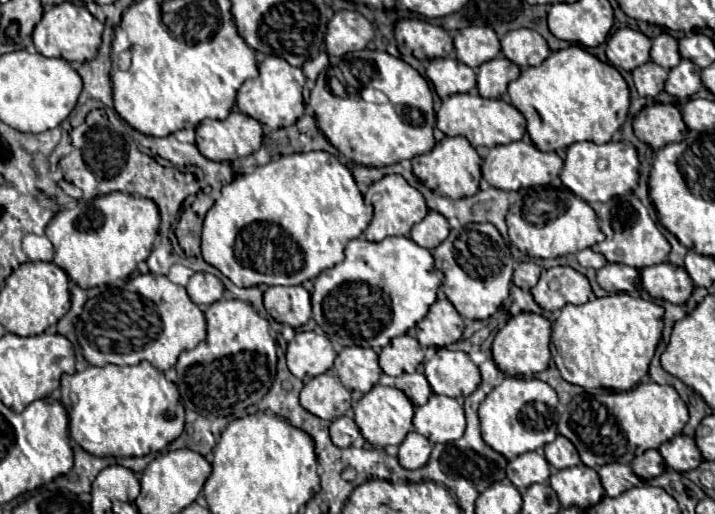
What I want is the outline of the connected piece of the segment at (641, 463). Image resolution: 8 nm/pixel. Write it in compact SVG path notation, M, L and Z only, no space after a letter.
M649 449L643 455L635 457L633 463L631 463L631 467L633 467L635 475L639 475L645 481L649 481L649 479L653 479L653 477L657 477L657 475L661 475L665 471L665 461L659 455L659 451Z

